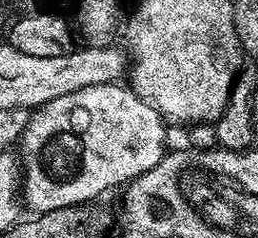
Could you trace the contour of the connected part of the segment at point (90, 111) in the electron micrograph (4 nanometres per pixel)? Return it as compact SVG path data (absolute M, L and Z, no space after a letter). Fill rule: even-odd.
M117 83L88 86L84 90L52 98L52 102L29 113L26 129L20 137L20 196L24 204L26 199L27 206L34 208L30 210L51 212L73 204L82 206L94 202L101 192L117 184L125 186L161 162L164 155L162 143L168 140L162 117L132 92L120 87Z

